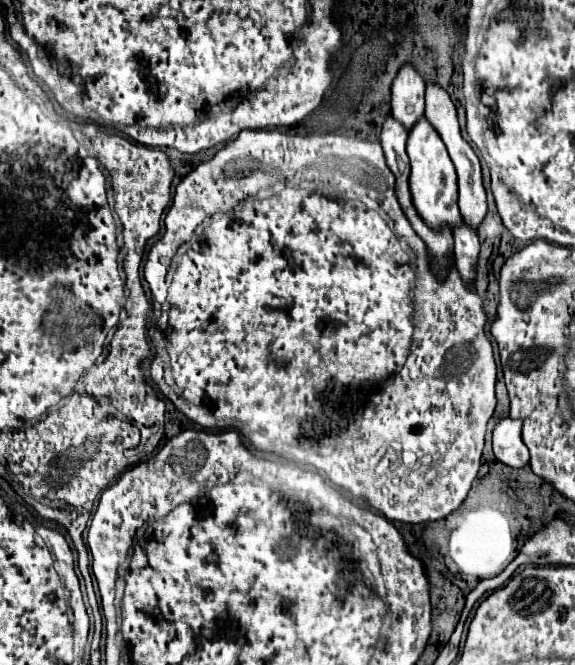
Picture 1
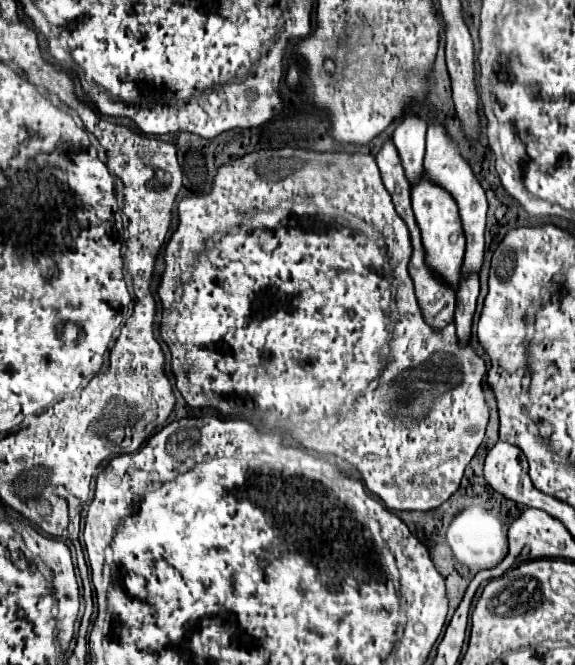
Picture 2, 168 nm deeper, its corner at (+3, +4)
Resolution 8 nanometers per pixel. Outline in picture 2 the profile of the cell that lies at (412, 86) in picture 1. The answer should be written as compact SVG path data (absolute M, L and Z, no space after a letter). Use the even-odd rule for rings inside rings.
M408 112L394 132L394 146L400 154L402 168L406 172L408 182L414 186L414 180L422 176L422 160L424 160L424 142L426 142L426 122L416 114Z

